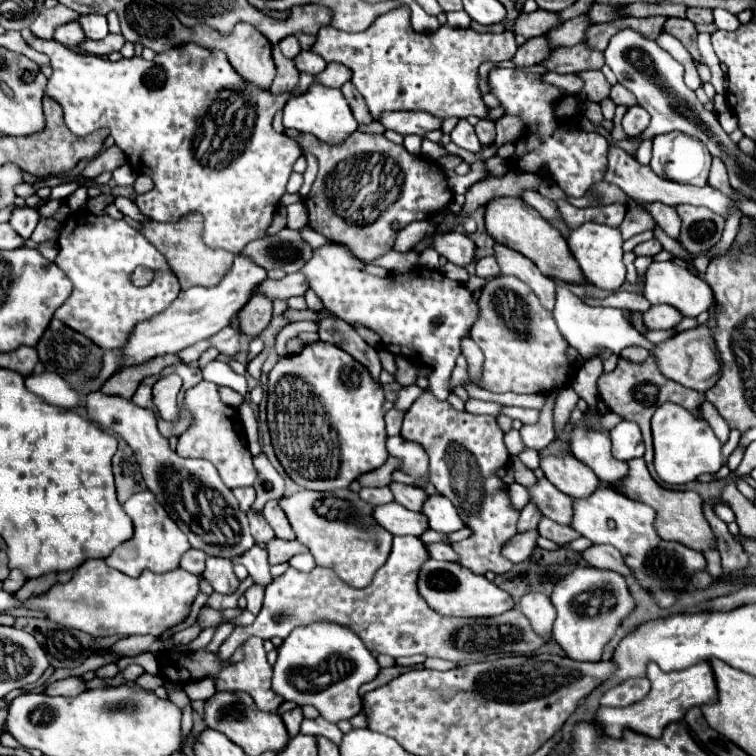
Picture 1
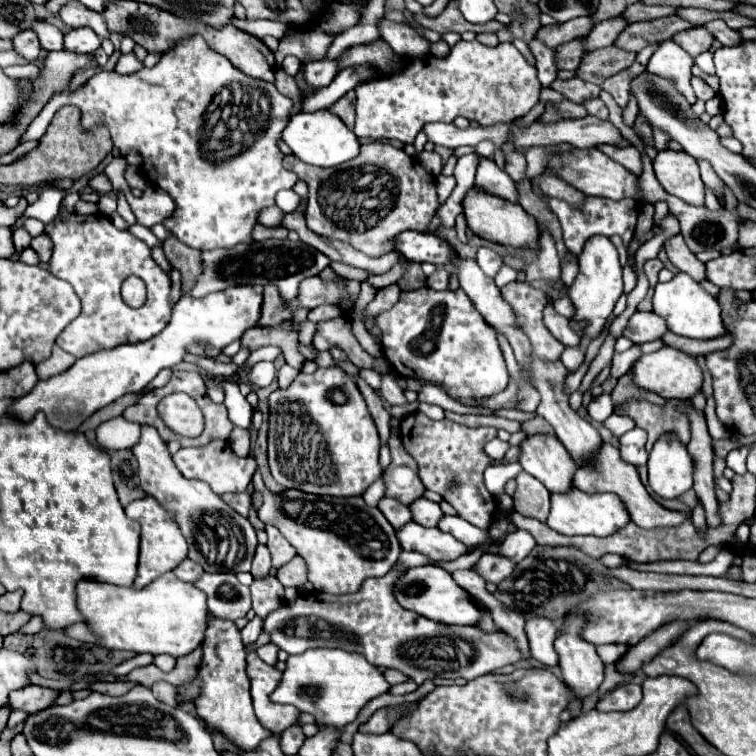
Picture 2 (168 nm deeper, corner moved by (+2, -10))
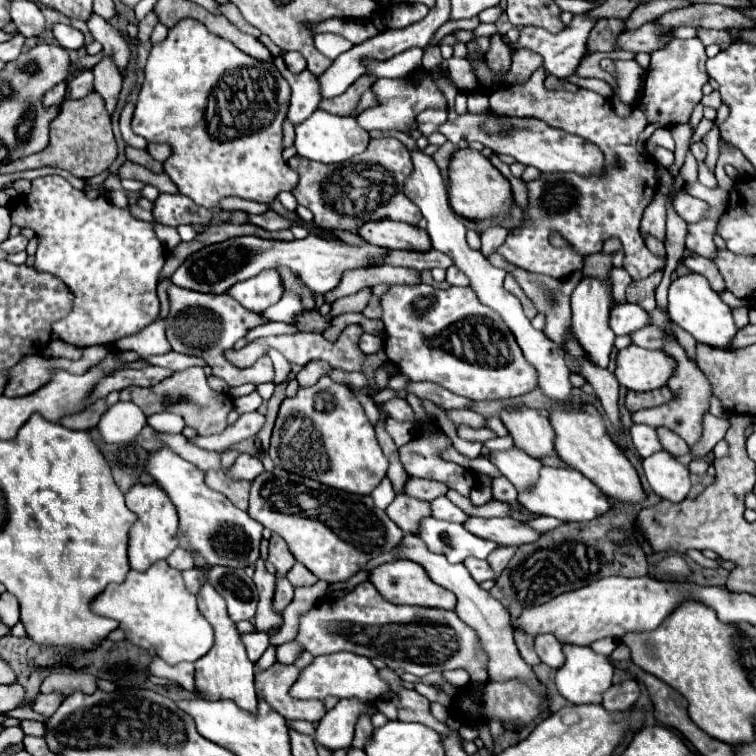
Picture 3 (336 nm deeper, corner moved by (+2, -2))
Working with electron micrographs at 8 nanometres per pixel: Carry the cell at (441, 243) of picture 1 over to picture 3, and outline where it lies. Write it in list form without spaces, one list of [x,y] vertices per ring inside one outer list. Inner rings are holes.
[[[372,220],[358,228],[358,236],[364,238],[368,244],[384,246],[392,250],[418,250],[426,248],[426,252],[432,248],[430,238],[424,230],[418,226],[408,226],[402,222],[390,222],[390,220]]]

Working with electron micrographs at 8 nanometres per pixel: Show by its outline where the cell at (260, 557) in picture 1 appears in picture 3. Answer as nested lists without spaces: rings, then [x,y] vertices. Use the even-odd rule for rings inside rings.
[[[276,578],[276,594],[274,594],[274,606],[282,612],[294,598],[294,586],[286,578]]]

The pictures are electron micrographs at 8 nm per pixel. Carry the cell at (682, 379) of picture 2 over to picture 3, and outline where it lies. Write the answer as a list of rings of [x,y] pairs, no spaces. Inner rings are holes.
[[[634,344],[626,346],[624,350],[618,350],[616,354],[616,380],[620,382],[620,386],[634,390],[634,392],[650,392],[656,388],[666,386],[668,376],[674,374],[674,360],[670,360],[670,356],[666,356],[662,350],[644,350],[638,348]]]

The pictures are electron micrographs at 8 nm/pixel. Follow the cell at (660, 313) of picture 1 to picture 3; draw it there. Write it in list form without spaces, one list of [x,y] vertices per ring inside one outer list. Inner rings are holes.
[[[626,302],[626,304],[620,304],[620,306],[610,310],[608,326],[612,328],[612,332],[616,336],[636,332],[638,328],[644,328],[646,324],[648,324],[648,312],[644,312],[636,304]]]

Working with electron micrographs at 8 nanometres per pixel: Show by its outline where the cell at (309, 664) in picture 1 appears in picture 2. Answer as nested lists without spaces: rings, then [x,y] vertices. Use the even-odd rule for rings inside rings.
[[[310,648],[302,654],[288,656],[282,680],[270,694],[270,700],[278,704],[290,704],[300,712],[312,714],[318,726],[342,730],[346,724],[356,720],[360,708],[370,698],[388,692],[388,688],[390,684],[384,680],[384,674],[362,654],[340,648]]]

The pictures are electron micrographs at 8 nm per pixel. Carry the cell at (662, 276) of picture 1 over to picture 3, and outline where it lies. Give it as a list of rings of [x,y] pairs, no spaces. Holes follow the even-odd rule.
[[[688,274],[670,284],[668,290],[668,314],[670,318],[688,334],[694,336],[696,342],[708,344],[720,350],[732,350],[732,340],[738,332],[732,310],[722,302],[722,298],[710,288],[708,280],[698,274]]]

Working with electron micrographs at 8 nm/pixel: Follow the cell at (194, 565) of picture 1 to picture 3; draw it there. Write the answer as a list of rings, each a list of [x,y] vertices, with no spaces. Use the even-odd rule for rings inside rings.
[[[178,548],[176,552],[172,552],[172,554],[166,558],[166,562],[168,562],[172,568],[180,570],[180,572],[194,568],[194,560],[192,560],[190,552],[186,552],[184,548]]]

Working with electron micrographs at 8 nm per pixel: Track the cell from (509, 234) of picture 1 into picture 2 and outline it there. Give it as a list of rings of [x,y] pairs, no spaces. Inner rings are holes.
[[[468,190],[464,202],[464,216],[474,234],[478,234],[484,240],[512,246],[512,248],[526,248],[526,250],[540,250],[540,230],[536,224],[536,218],[524,212],[520,204],[506,204],[506,200],[498,200],[496,196],[486,196],[484,192]]]

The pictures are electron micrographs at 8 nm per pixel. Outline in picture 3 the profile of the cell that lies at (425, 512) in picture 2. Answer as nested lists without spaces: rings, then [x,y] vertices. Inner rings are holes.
[[[440,496],[438,500],[430,502],[432,506],[432,516],[440,520],[450,520],[450,522],[460,522],[464,524],[468,520],[468,514],[464,514],[456,504],[452,504],[446,496]]]

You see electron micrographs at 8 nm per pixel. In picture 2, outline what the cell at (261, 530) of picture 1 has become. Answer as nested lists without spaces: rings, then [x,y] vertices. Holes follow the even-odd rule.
[[[258,544],[256,546],[256,554],[254,554],[254,560],[252,560],[252,576],[266,576],[270,572],[270,552],[264,544]]]

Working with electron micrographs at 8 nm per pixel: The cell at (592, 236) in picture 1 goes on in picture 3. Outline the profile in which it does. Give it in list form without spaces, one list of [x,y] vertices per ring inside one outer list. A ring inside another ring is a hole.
[[[584,278],[572,292],[572,334],[576,342],[582,346],[586,358],[590,358],[590,362],[594,362],[600,368],[608,366],[614,344],[614,332],[606,324],[606,318],[610,314],[610,296],[612,282],[600,282],[596,278]]]

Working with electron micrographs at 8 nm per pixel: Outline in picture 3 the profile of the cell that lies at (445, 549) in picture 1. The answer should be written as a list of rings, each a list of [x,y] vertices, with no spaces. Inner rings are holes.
[[[516,632],[514,638],[516,638],[516,646],[518,646],[518,650],[520,650],[520,656],[522,656],[530,666],[540,664],[538,654],[534,652],[534,638],[532,638],[532,636],[520,636],[520,632]]]

